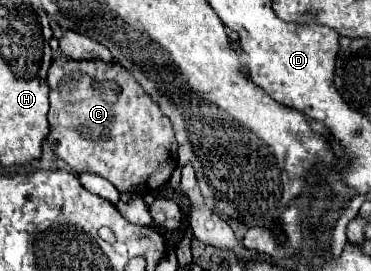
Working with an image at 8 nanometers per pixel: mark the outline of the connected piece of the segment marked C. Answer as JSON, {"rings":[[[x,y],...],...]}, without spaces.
{"rings":[[[59,55],[49,69],[49,123],[51,133],[47,137],[49,147],[59,159],[63,159],[75,173],[93,173],[115,185],[117,191],[129,191],[133,195],[147,195],[165,185],[177,165],[177,145],[171,121],[159,111],[141,85],[123,69],[117,61],[105,63],[101,59],[73,61]]]}

